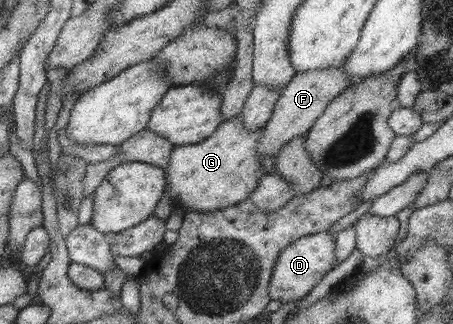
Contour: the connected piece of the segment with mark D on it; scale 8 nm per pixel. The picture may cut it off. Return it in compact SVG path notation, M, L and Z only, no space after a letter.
M327 232L301 236L281 249L275 259L271 278L269 278L269 286L267 286L269 299L285 304L287 301L300 300L305 297L312 287L321 281L327 271L337 265L334 263L333 249L334 235Z

